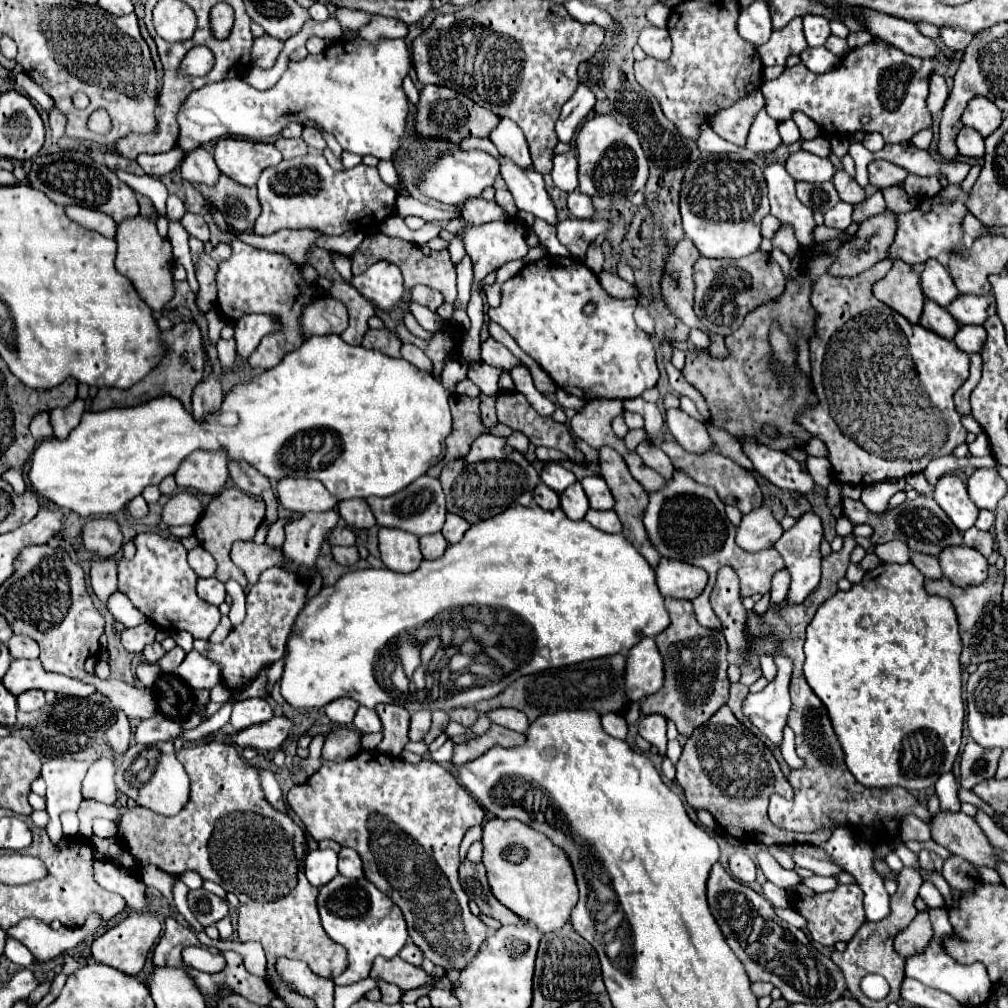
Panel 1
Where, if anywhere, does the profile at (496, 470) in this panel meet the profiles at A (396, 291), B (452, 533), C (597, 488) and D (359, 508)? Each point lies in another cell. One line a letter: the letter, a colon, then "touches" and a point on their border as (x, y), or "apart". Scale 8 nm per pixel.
A: apart
B: touches (459, 516)
C: apart
D: apart

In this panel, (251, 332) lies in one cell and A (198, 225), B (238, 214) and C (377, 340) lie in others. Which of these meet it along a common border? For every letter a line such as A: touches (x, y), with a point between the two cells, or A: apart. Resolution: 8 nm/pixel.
A: apart
B: apart
C: apart

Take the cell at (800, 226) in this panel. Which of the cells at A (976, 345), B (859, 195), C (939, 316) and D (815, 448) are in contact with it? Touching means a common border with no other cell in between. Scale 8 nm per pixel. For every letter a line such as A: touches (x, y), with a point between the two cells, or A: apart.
A: touches (960, 348)
B: apart
C: touches (935, 332)
D: touches (822, 442)

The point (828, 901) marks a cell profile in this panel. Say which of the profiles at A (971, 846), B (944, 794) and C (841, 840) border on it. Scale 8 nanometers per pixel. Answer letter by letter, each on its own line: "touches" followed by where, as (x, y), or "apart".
A: apart
B: apart
C: touches (863, 898)

